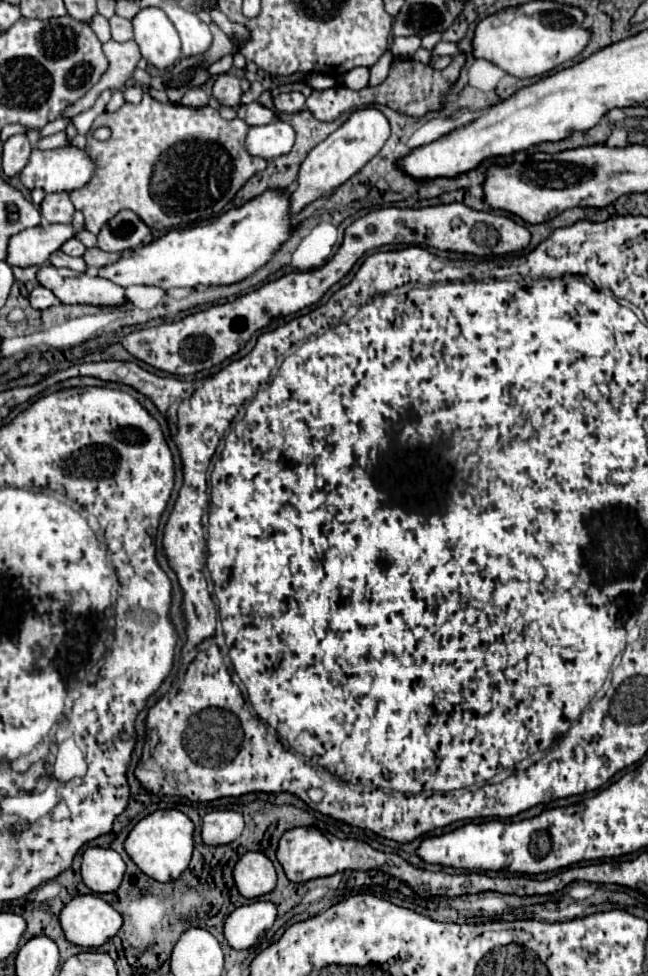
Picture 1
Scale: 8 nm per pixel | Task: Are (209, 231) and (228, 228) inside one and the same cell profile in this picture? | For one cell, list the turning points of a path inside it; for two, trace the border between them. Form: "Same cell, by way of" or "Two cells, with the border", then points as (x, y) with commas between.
Same cell, by way of (218, 225)

